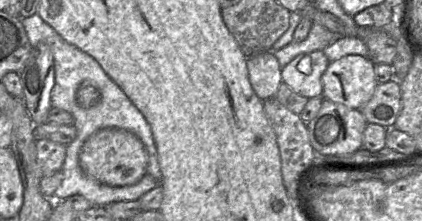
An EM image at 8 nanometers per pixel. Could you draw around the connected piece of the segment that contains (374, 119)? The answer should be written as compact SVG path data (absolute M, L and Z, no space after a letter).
M397 79L378 84L370 101L359 108L367 123L392 127L401 111L402 97Z

